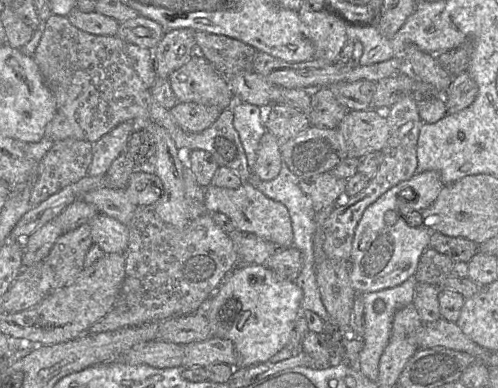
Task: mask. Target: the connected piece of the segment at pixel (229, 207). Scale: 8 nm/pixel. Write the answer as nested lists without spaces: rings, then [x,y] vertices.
[[[248,181],[236,189],[209,185],[204,189],[207,213],[221,212],[228,216],[237,230],[259,236],[279,248],[293,246],[293,231],[288,209],[280,202],[265,196]]]

